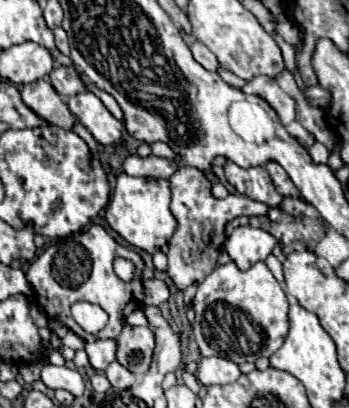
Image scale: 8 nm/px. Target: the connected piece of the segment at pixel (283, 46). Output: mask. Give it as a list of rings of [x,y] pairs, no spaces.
[[[274,34],[274,40],[278,42],[278,46],[280,46],[280,50],[282,50],[286,68],[288,68],[288,70],[294,70],[294,66],[296,66],[296,54],[294,54],[294,48],[292,48],[290,44],[286,44],[286,42],[282,40],[282,36],[278,36],[278,34]]]

